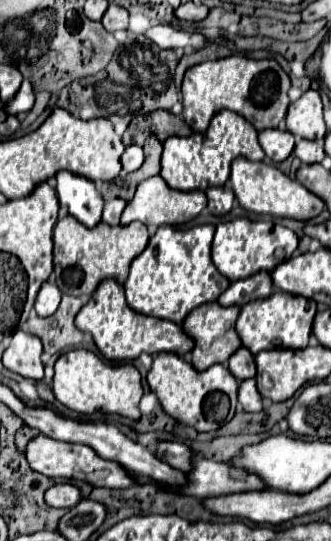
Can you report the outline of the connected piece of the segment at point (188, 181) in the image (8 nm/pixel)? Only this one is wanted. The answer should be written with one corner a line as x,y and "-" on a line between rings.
220,111
210,121
206,133
194,133
190,137
170,137
164,141
160,177
178,191
206,191
210,187
222,187
228,181
230,163
236,157
246,157
250,161
264,159
264,151
258,143
258,133
244,117
232,111

